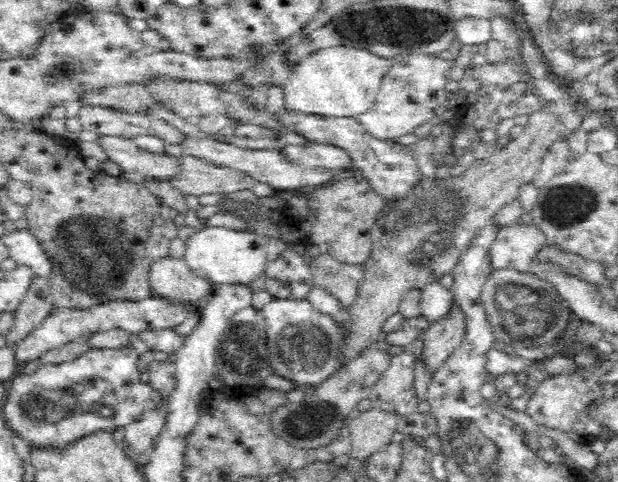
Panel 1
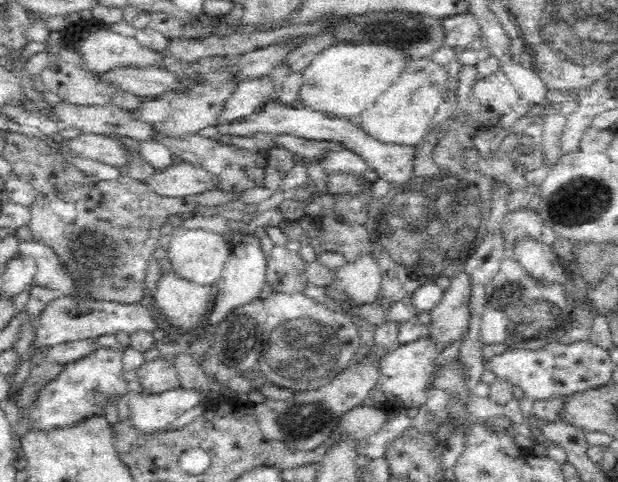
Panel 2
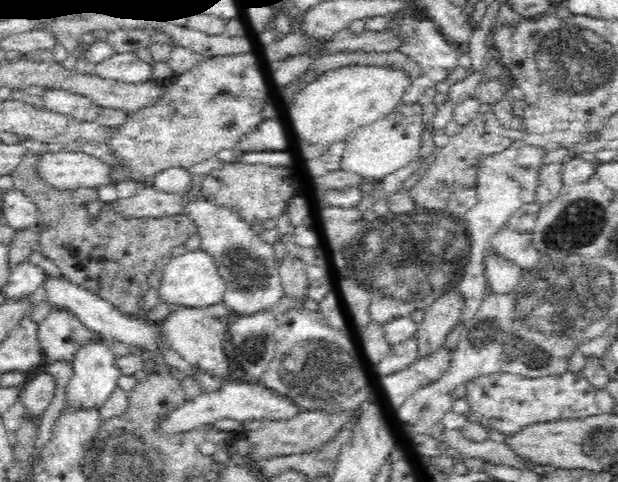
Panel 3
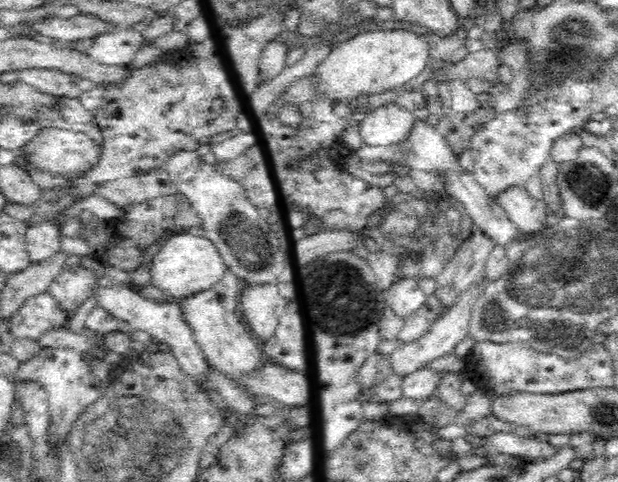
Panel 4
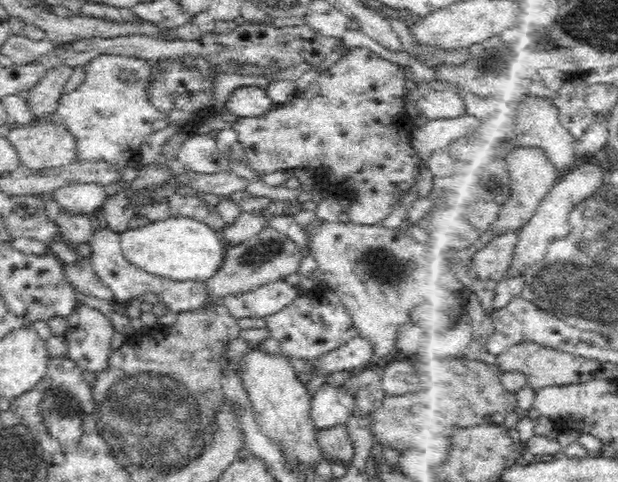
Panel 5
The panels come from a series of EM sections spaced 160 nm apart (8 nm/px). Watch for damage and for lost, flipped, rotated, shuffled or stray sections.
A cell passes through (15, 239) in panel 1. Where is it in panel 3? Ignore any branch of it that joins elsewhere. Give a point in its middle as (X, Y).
(98, 315)

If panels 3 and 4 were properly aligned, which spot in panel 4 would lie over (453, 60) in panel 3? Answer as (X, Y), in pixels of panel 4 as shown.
(454, 32)

